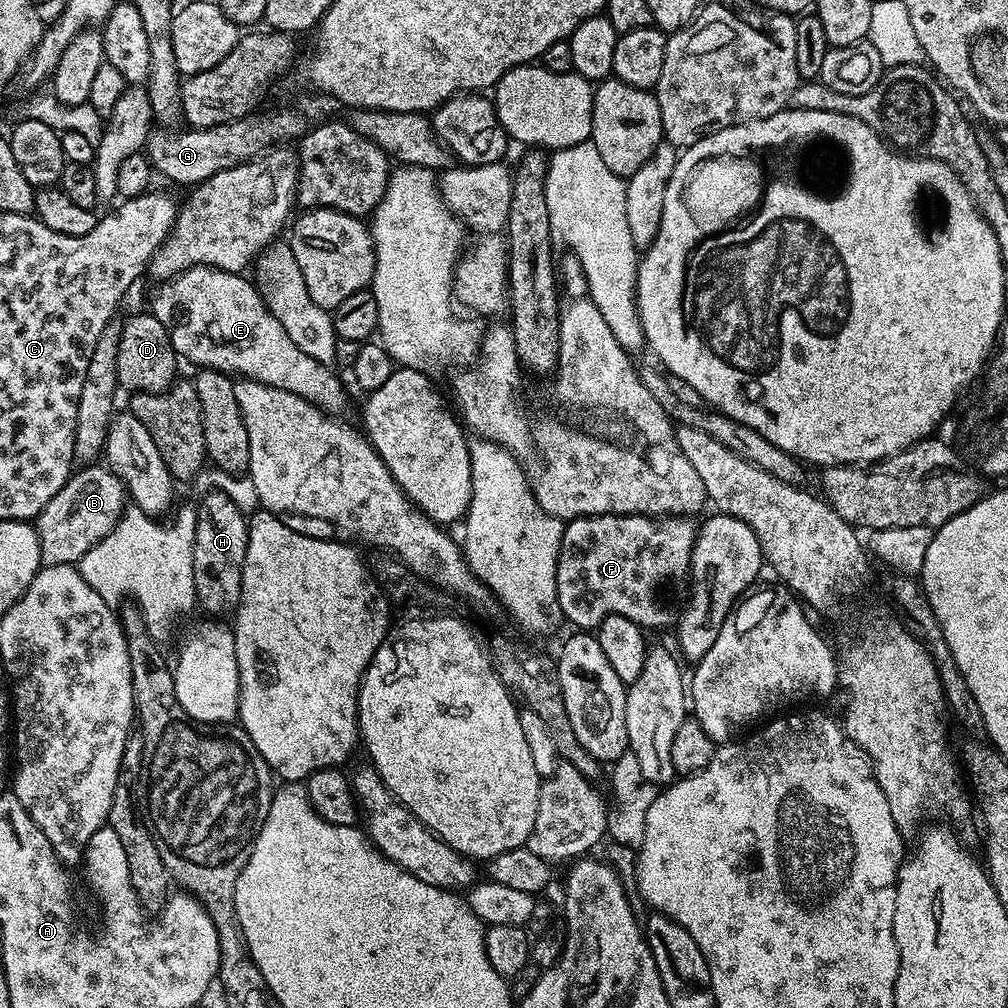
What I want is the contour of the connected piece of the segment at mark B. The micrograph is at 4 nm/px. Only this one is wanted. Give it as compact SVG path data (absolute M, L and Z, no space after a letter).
M84 466L79 470L73 471L72 475L68 477L68 481L62 486L62 490L58 490L58 494L54 494L54 498L50 498L50 502L46 502L46 506L37 514L34 521L34 527L38 534L38 542L40 543L41 565L79 565L80 559L82 559L95 544L102 542L102 538L106 538L106 534L110 534L110 530L114 530L114 526L120 521L120 516L123 514L125 507L125 486L123 482L112 473L109 467Z

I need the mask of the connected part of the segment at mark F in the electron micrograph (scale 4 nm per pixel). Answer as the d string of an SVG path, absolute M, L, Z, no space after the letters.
M577 516L569 519L564 526L562 546L558 550L558 566L556 567L556 597L558 606L562 606L565 621L576 630L594 630L608 616L621 616L630 618L639 628L671 629L677 623L682 609L686 603L686 593L690 588L692 575L692 554L696 547L698 524L690 516Z

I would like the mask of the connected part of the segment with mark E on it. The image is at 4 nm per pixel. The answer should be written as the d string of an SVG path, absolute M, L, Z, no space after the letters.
M191 268L171 282L164 282L152 296L150 311L153 316L166 326L166 334L170 334L170 342L174 346L177 357L197 364L197 369L213 368L216 372L227 372L248 380L257 380L266 386L274 386L282 390L290 390L312 404L324 409L329 414L340 414L344 408L344 384L331 371L329 365L314 362L310 354L302 354L298 346L282 330L282 322L274 318L264 300L260 297L257 285L247 275L239 272L223 272L220 268Z

